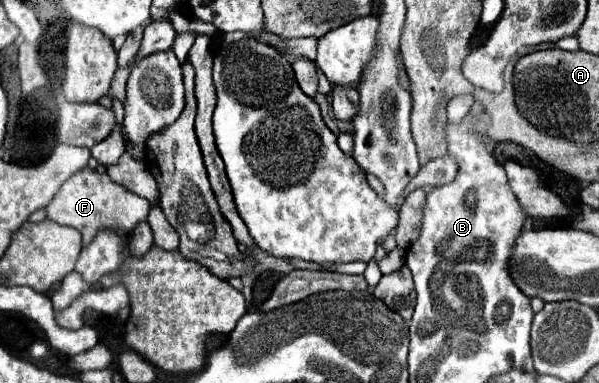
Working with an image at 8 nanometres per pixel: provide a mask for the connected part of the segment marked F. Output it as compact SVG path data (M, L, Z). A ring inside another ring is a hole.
M83 168L61 184L59 192L53 196L53 200L47 204L45 210L49 220L77 228L83 234L83 246L87 246L101 228L109 228L109 230L117 228L121 234L125 232L131 234L141 220L147 220L149 208L151 202L147 198L141 198L129 192L127 188L115 184L105 172L99 174L97 170Z

